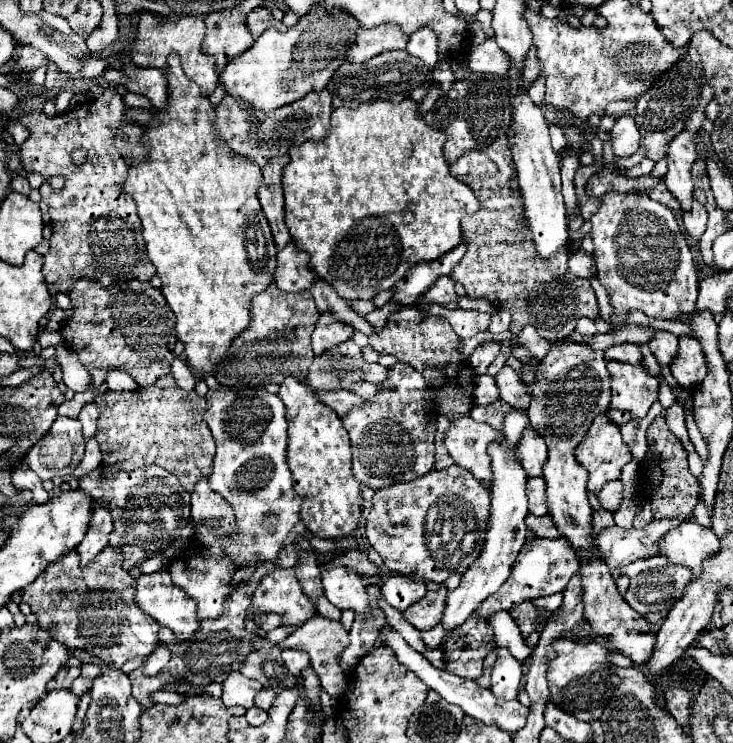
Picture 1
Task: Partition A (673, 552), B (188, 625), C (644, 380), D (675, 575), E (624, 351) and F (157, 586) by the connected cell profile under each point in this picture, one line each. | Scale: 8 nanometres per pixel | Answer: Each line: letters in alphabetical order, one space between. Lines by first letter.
A
B F
C
D
E

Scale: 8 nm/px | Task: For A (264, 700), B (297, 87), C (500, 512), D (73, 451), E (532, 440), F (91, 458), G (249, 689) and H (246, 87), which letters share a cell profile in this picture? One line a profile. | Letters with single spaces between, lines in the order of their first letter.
A
B H
C
D
E
F
G

